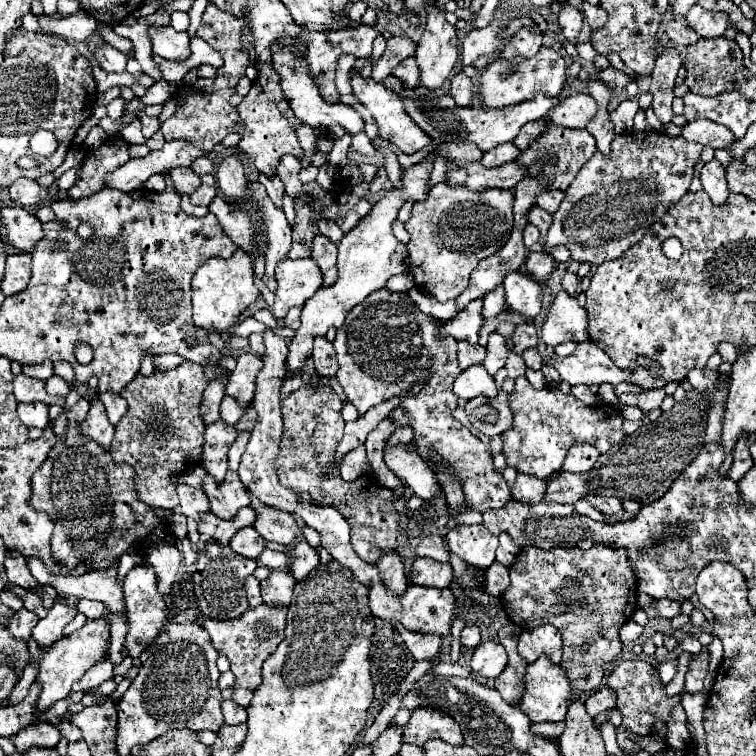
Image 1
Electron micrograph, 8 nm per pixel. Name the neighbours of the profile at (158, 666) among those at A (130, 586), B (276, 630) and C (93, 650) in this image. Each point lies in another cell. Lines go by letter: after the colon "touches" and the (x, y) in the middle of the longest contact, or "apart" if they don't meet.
A: touches (157, 634)
B: touches (210, 640)
C: apart

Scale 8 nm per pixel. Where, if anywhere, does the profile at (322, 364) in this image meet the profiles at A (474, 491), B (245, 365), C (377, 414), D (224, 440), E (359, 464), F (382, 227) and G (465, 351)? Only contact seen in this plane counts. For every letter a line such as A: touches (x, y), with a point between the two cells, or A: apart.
A: touches (336, 358)
B: apart
C: apart
D: apart
E: apart
F: touches (313, 343)
G: apart

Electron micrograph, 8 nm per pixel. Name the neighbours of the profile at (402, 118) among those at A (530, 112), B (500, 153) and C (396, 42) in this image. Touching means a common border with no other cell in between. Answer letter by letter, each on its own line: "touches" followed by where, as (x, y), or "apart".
A: touches (413, 120)
B: apart
C: touches (375, 80)

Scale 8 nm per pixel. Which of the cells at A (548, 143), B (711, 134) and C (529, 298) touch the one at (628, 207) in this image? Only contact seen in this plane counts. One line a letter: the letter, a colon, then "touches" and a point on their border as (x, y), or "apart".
A: touches (580, 169)
B: touches (690, 141)
C: apart

